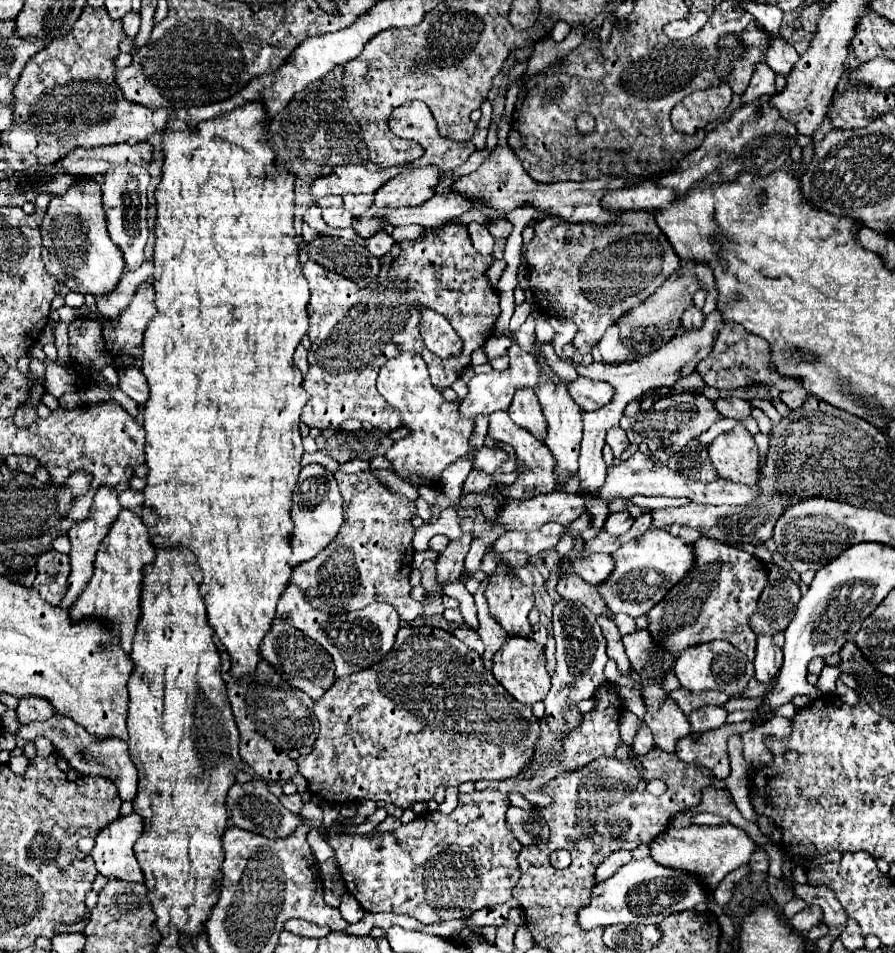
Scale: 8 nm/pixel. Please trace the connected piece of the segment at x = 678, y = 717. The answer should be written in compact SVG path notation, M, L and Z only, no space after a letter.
M642 690L644 704L648 708L644 722L652 730L654 742L664 752L674 752L680 738L690 734L690 722L684 712L672 702L664 690Z

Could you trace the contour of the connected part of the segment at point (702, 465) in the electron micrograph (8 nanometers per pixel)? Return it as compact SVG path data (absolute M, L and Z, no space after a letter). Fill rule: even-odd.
M696 440L688 442L682 450L672 454L668 466L686 478L698 480L698 482L712 482L716 480L716 470L712 462L708 460L708 450L706 444L698 444Z

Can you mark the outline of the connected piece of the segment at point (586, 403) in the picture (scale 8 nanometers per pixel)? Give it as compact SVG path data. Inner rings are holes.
M578 376L572 382L570 380L562 380L562 382L568 386L568 392L582 410L598 410L606 406L614 396L614 388L608 386L606 382L598 382L582 376Z

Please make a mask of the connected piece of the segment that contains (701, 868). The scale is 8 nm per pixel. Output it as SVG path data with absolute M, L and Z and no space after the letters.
M694 824L688 828L680 828L680 830L670 826L664 834L660 834L650 844L650 856L658 864L694 872L694 874L702 876L704 884L710 890L714 890L726 874L748 864L752 854L754 854L754 840L750 840L750 836L744 830L740 830L732 824L724 824L724 826L722 824L720 826L696 826Z

